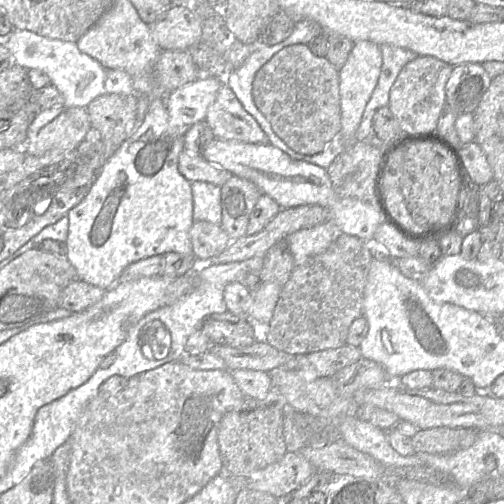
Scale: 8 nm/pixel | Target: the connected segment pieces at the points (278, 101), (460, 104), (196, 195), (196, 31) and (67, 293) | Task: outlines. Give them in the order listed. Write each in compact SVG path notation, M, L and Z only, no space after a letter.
M293 44L275 53L256 73L252 83L253 100L285 144L298 153L321 152L341 130L339 70L326 58L312 53L307 44Z
M481 63L453 66L445 86L446 104L458 116L474 113L492 79Z
M193 181L193 220L221 225L221 189L212 183Z
M183 6L172 7L148 26L161 50L187 50L202 34L199 19Z
M76 279L61 292L58 308L80 312L102 299L106 290Z

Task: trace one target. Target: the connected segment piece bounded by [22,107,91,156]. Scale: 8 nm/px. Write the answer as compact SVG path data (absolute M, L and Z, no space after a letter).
M71 107L45 125L36 136L28 138L22 147L28 155L40 156L51 149L74 150L91 128L87 109Z

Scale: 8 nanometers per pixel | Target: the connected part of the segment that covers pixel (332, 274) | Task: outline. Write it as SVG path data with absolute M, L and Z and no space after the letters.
M340 233L325 251L296 265L282 287L270 323L261 329L263 339L293 356L345 345L352 322L363 315L364 289L373 251L371 242Z

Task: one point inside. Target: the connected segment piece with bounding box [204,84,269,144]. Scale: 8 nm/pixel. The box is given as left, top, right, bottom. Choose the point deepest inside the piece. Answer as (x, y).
(228, 120)

